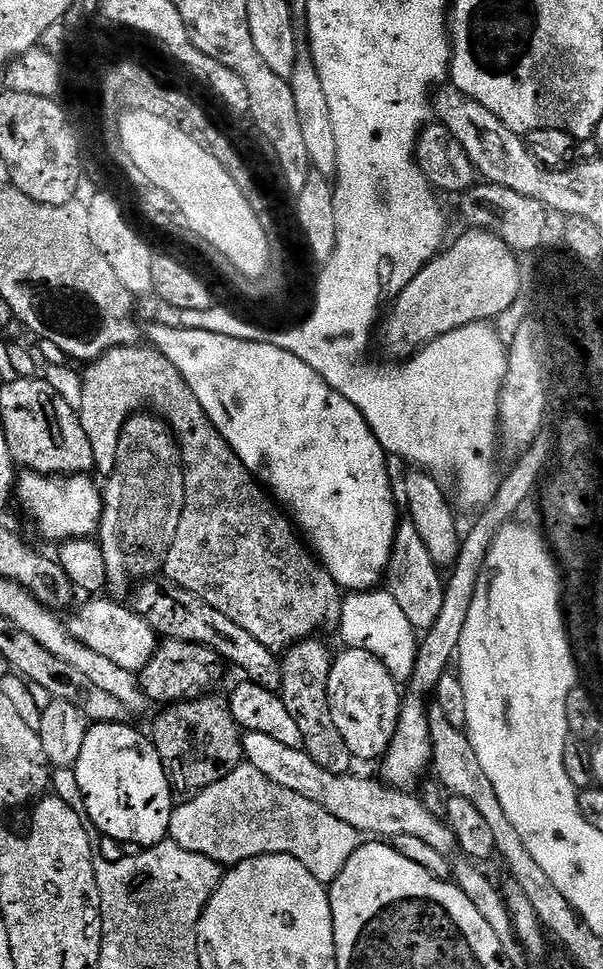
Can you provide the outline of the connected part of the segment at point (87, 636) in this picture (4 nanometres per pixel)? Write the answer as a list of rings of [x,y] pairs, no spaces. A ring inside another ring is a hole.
[[[88,598],[76,612],[73,620],[67,621],[68,630],[78,642],[90,646],[90,650],[110,658],[110,662],[122,666],[122,670],[139,673],[150,662],[156,652],[158,633],[148,625],[138,613],[132,611],[127,603],[115,604],[104,598]]]

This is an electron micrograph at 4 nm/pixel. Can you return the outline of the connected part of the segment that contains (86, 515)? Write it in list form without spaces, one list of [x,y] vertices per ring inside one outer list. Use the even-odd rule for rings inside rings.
[[[24,470],[19,473],[14,487],[15,495],[21,500],[30,511],[36,515],[36,520],[40,523],[40,532],[48,540],[63,542],[65,540],[82,540],[92,538],[97,535],[104,509],[104,497],[99,483],[92,481],[93,477],[88,474],[78,476],[46,476],[43,472],[33,472]]]

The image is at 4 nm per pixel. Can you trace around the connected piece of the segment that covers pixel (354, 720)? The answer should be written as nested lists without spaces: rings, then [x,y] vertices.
[[[345,647],[343,651],[335,653],[328,679],[328,697],[334,726],[338,726],[338,732],[342,738],[346,738],[346,746],[350,746],[357,761],[379,761],[396,733],[402,688],[374,654],[350,647]]]

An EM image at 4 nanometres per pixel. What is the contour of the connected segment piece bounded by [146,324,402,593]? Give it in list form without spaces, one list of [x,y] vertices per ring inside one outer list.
[[[152,324],[146,328],[147,343],[157,352],[162,353],[167,360],[174,362],[178,374],[182,374],[182,378],[186,378],[186,386],[190,386],[190,390],[194,390],[194,398],[198,398],[198,402],[202,402],[202,410],[206,410],[210,422],[219,430],[222,438],[226,438],[226,442],[234,450],[234,454],[238,454],[238,458],[246,466],[246,470],[250,470],[265,489],[287,509],[295,527],[302,533],[303,539],[310,545],[311,551],[315,553],[320,563],[332,575],[334,582],[349,593],[375,589],[379,585],[376,583],[379,580],[381,583],[385,579],[388,563],[392,557],[392,547],[396,541],[396,530],[402,523],[402,516],[400,517],[396,513],[396,496],[392,493],[392,476],[388,473],[389,457],[378,442],[378,438],[370,430],[370,426],[364,415],[358,410],[358,406],[354,406],[349,400],[342,398],[342,394],[338,394],[331,388],[314,369],[306,366],[306,362],[302,362],[302,358],[290,354],[285,348],[280,347],[279,343],[268,344],[269,342],[264,340],[239,340],[222,334],[210,334],[206,330],[198,330],[191,326],[179,327],[175,328],[172,324]]]

